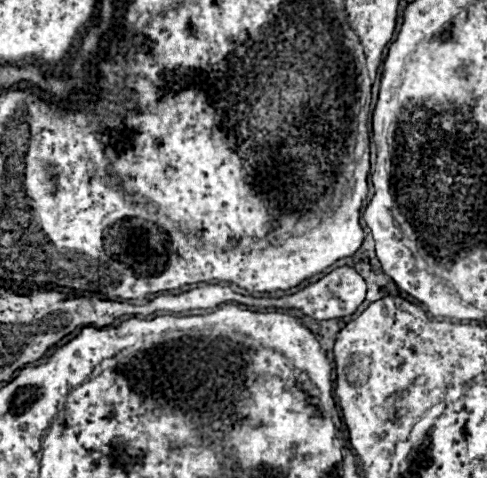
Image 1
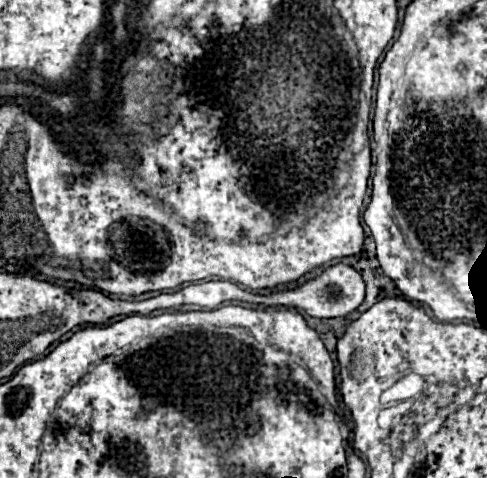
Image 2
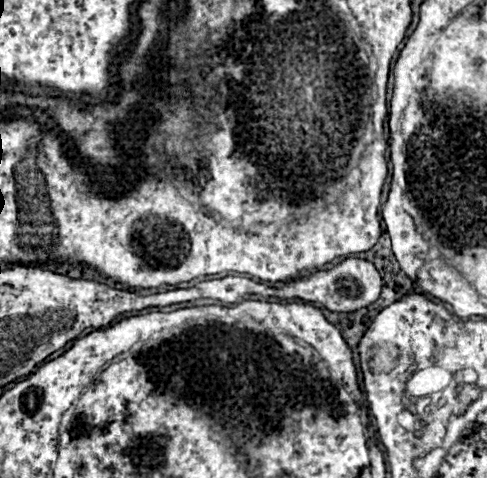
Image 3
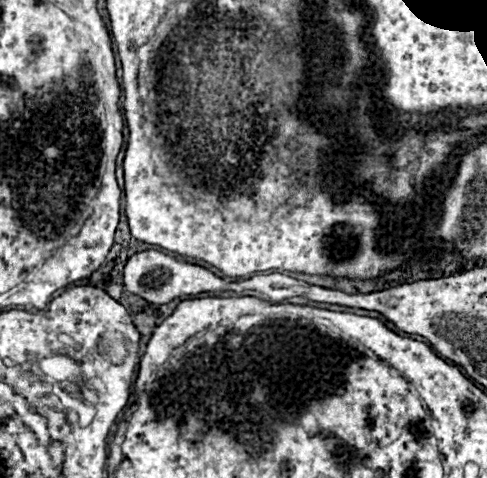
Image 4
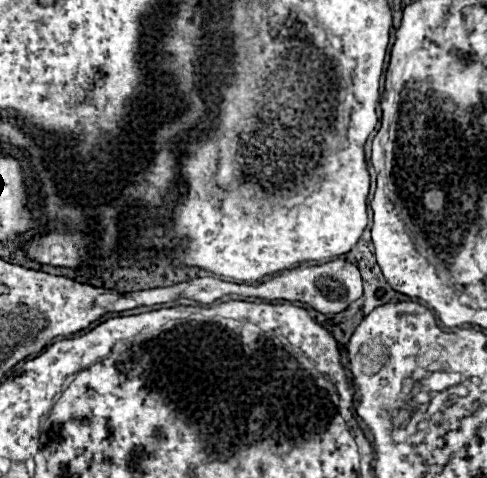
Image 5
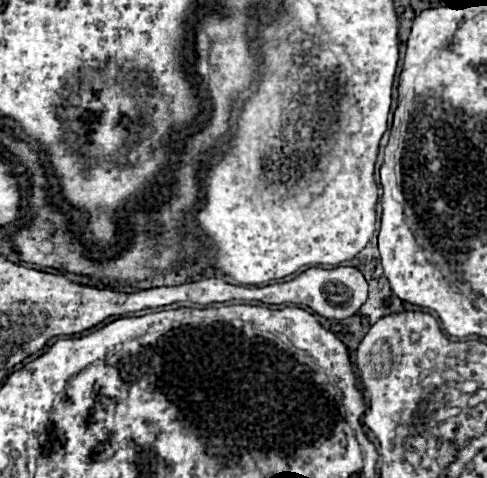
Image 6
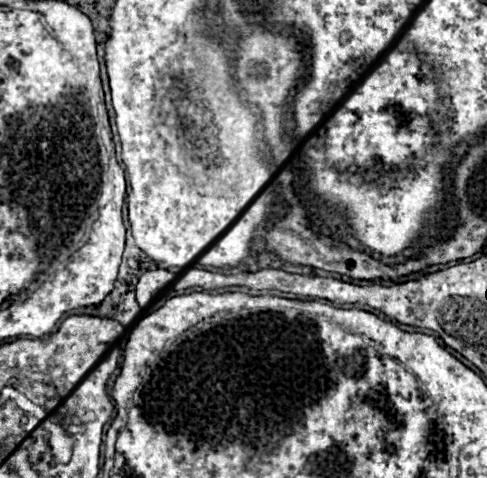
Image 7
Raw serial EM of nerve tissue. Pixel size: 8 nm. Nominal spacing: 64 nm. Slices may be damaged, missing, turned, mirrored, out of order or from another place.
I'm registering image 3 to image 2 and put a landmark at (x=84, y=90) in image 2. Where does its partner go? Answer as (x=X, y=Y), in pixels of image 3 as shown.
(x=100, y=88)

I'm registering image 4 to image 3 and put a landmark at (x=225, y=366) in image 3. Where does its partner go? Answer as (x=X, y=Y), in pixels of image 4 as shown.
(x=274, y=365)

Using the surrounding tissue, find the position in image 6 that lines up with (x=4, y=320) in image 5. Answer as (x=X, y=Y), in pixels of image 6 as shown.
(x=9, y=318)

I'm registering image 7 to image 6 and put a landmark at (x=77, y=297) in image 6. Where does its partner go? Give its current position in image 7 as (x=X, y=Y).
(x=408, y=291)

